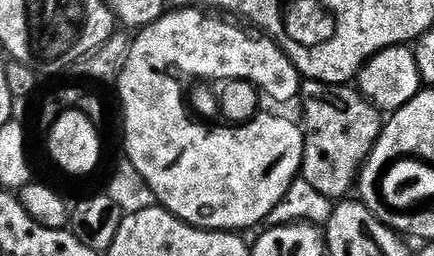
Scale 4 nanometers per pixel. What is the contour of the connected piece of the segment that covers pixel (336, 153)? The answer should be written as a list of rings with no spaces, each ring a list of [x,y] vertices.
[[[315,82],[309,83],[308,88],[308,97],[304,100],[304,120],[302,116],[302,127],[304,129],[304,166],[302,169],[302,177],[306,182],[310,182],[319,194],[322,194],[328,200],[333,202],[340,202],[345,199],[344,196],[348,191],[355,189],[358,184],[358,177],[364,167],[364,163],[368,160],[368,155],[374,150],[374,146],[378,142],[380,137],[380,129],[382,127],[382,112],[381,109],[377,108],[376,105],[372,104],[365,98],[364,93],[357,90],[352,86],[345,86],[342,84],[318,84]]]

